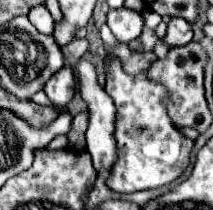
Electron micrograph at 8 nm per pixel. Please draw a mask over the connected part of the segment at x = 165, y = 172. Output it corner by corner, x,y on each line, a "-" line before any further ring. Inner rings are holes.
119,59
109,61
109,75
105,91
117,107
115,139
119,159
109,171
107,185
119,193
135,193
143,189
157,189
173,183
189,165
189,153
193,141
179,133
167,115
167,91
163,85
155,85
147,75
127,75

